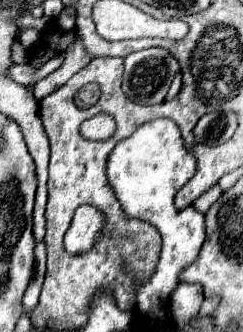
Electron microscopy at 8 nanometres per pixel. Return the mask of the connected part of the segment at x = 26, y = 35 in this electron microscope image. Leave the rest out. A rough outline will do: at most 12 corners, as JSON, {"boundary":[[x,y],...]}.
{"boundary":[[26,28],[18,39],[30,49],[41,37],[35,28]]}

